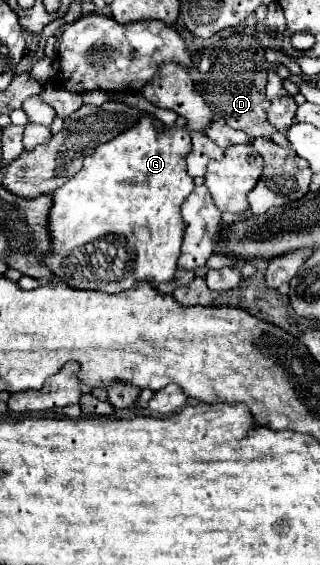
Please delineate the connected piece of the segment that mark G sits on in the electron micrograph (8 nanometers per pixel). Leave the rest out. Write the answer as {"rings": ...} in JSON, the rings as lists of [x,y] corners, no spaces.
{"rings":[[[144,116],[140,124],[118,134],[114,140],[96,146],[94,154],[84,158],[82,170],[62,188],[52,192],[54,202],[48,214],[50,252],[42,258],[44,266],[48,266],[58,280],[74,290],[100,290],[116,294],[132,290],[140,282],[148,282],[154,288],[170,282],[178,268],[176,260],[184,238],[180,206],[194,190],[192,176],[186,174],[184,156],[188,150],[190,138],[186,130],[172,126],[166,132],[158,132],[152,126],[152,116]]]}

